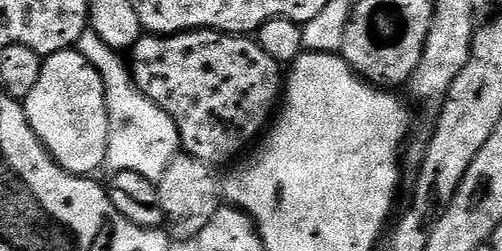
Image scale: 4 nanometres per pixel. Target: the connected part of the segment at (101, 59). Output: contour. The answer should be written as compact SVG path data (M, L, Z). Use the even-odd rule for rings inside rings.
M89 29L83 34L78 43L78 49L80 54L86 56L86 60L90 60L92 67L102 76L106 108L108 109L108 147L104 157L104 166L107 169L110 168L109 171L112 172L138 172L138 176L146 176L152 182L159 183L170 160L175 158L181 149L178 128L174 124L174 120L170 120L170 116L166 116L166 112L162 112L162 108L158 108L158 104L154 104L146 96L140 94L140 89L132 83L132 75L125 59L123 62L120 59L123 57L117 51L102 44L102 40L98 40L98 36L93 30Z

